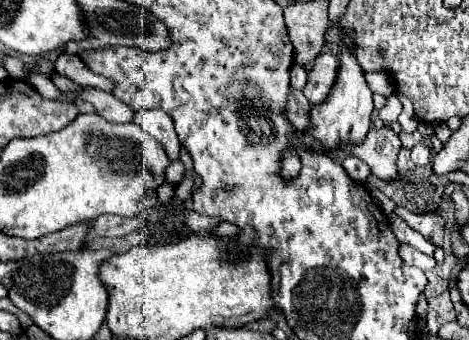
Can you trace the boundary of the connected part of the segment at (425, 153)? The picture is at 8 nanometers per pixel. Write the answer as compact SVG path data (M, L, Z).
M419 142L417 146L411 148L411 160L415 166L427 166L431 160L431 146L427 142Z

